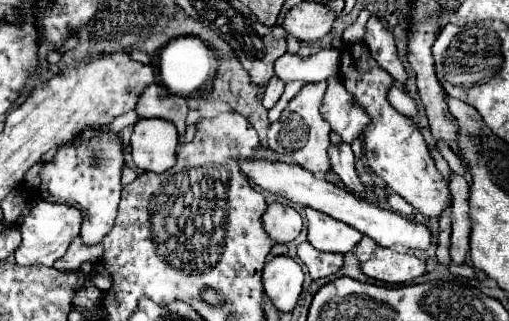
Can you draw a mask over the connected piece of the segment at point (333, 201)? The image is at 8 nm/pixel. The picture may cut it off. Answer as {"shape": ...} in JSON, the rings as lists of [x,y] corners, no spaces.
{"shape":[[[252,158],[252,160],[240,160],[240,172],[244,172],[244,176],[252,184],[260,186],[262,190],[278,194],[278,196],[282,196],[282,198],[286,198],[286,200],[290,200],[294,204],[324,212],[324,214],[328,214],[328,216],[332,216],[332,218],[356,228],[364,236],[370,236],[380,246],[392,248],[392,246],[400,244],[400,246],[404,246],[408,250],[422,252],[422,250],[428,250],[430,244],[432,244],[432,234],[430,234],[428,226],[410,222],[410,220],[402,218],[400,214],[396,214],[392,210],[382,210],[382,208],[370,204],[368,200],[352,196],[352,192],[348,192],[348,190],[344,190],[340,186],[334,186],[332,182],[328,182],[328,180],[324,180],[320,176],[314,176],[312,172],[306,172],[298,164],[268,162],[268,160]]]}

